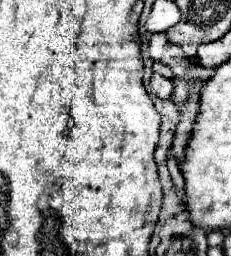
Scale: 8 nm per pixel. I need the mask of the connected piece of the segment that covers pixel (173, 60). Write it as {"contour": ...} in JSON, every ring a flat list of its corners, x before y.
{"contour":[[152,34,152,36,150,36,148,54,150,54,150,58,152,58,154,62,162,62,162,64,170,66,176,76,184,74,184,70,192,64,192,62,184,56,184,52,180,50,180,46,172,44,166,34]]}

